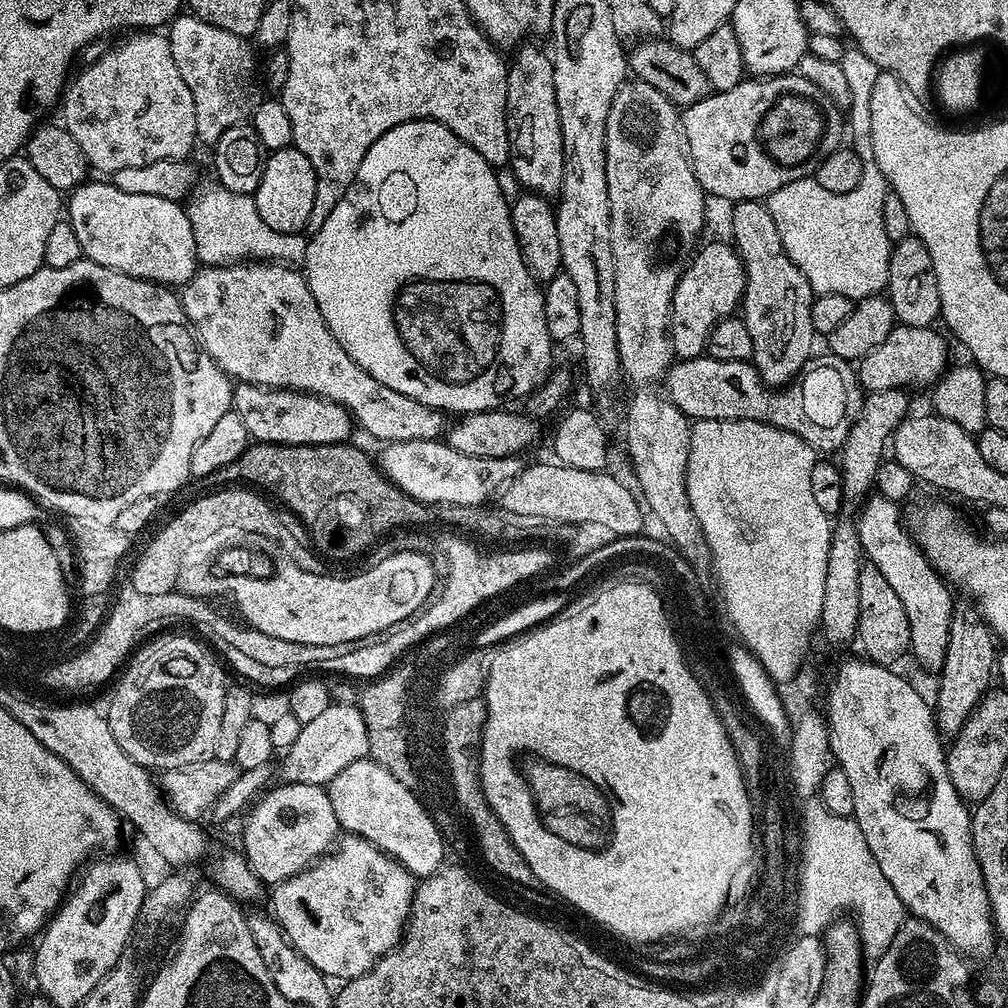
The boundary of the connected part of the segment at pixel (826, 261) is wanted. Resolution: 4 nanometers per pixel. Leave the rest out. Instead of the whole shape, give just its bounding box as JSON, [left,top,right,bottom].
[766,46,893,302]

